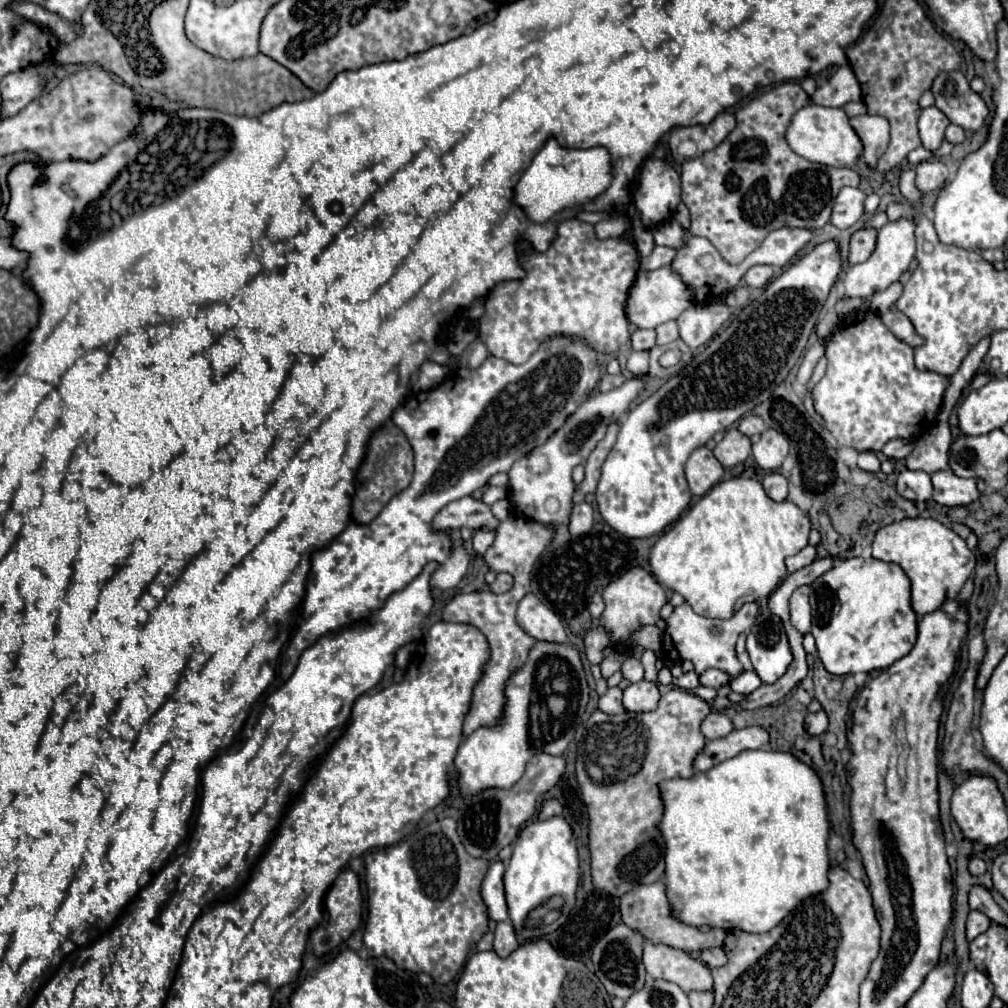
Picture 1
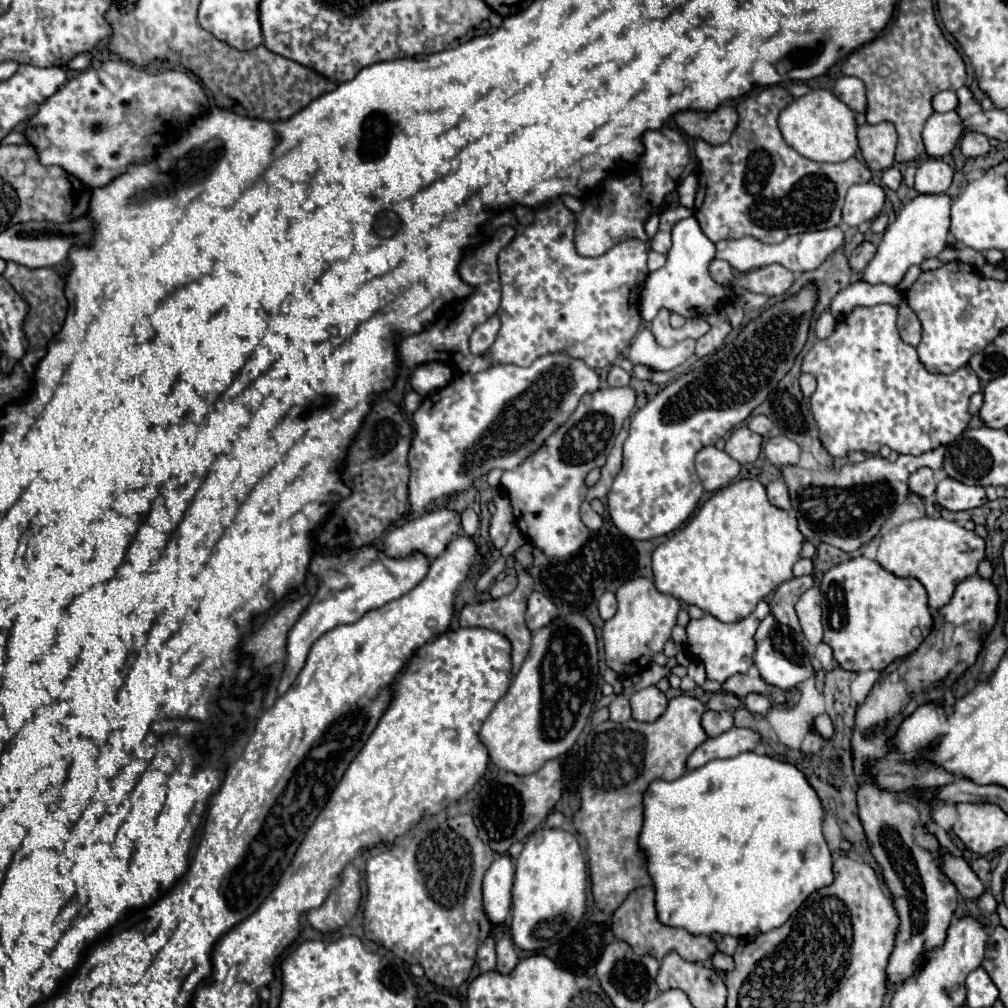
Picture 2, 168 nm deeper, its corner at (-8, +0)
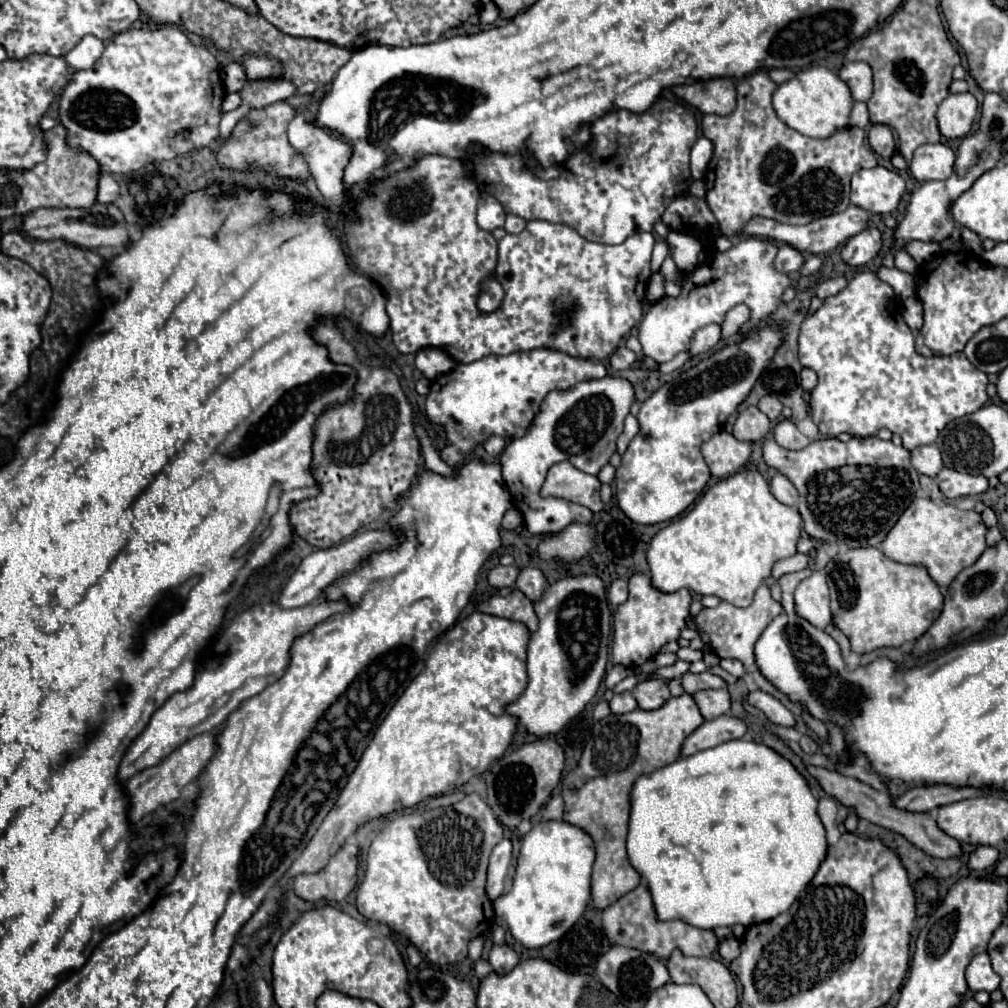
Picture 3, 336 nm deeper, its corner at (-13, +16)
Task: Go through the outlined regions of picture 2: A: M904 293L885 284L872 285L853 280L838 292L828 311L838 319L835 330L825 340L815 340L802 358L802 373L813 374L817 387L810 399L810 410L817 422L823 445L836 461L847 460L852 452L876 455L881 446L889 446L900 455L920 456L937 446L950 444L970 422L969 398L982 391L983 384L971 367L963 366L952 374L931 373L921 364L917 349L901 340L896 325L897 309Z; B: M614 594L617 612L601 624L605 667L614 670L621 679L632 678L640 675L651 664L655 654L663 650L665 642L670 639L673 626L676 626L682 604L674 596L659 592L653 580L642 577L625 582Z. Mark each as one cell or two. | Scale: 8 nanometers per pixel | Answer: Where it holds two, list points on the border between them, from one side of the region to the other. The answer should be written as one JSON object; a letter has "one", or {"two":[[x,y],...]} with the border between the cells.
{"A":{"two":[[895,307],[888,303],[858,306],[838,319]]},"B":"one"}

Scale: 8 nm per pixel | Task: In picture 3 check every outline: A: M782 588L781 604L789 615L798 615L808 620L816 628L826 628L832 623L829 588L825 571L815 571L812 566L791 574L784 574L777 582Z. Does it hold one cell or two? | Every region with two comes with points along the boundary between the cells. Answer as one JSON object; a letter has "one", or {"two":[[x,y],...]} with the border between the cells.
{"A":{"two":[[814,570],[793,592],[795,614]]}}

